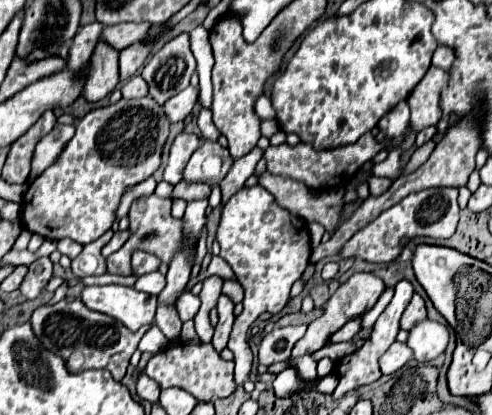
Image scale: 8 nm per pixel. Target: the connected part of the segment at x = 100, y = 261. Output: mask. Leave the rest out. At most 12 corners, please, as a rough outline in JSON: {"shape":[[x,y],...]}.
{"shape":[[108,230],[96,242],[86,244],[70,268],[79,279],[106,274],[102,246],[113,234]]}

